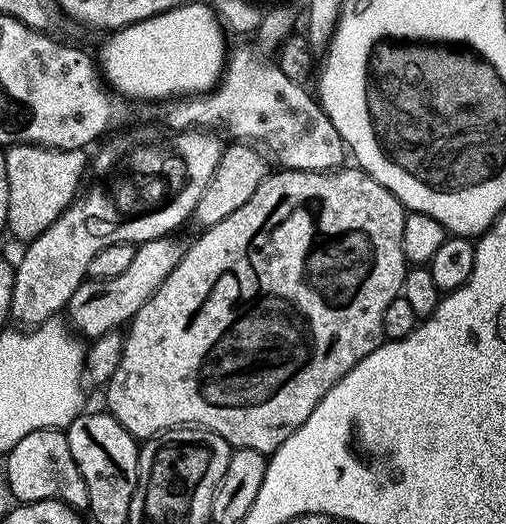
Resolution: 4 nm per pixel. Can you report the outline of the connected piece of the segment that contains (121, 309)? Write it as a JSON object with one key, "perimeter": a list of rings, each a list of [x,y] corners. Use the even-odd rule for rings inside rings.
{"perimeter":[[[177,236],[147,240],[138,245],[133,251],[131,264],[127,264],[123,272],[115,276],[102,277],[100,280],[86,281],[73,293],[67,307],[68,321],[89,340],[97,339],[109,330],[124,327],[133,321],[139,308],[143,308],[143,304],[151,300],[151,296],[163,284],[163,280],[167,280],[167,276],[175,272],[179,260],[183,260],[186,249],[186,243],[181,243]]]}

